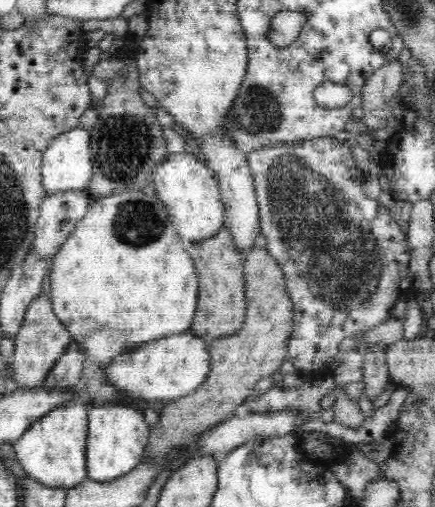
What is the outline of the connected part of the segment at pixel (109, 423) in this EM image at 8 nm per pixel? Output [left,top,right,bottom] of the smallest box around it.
[86,405,150,482]

